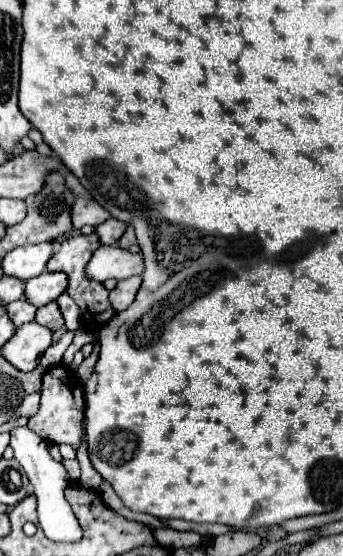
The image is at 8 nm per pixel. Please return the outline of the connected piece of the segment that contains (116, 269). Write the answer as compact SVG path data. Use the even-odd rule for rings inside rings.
M98 247L86 265L86 275L96 281L106 279L128 279L132 275L142 275L144 261L142 255L128 253L120 247Z

